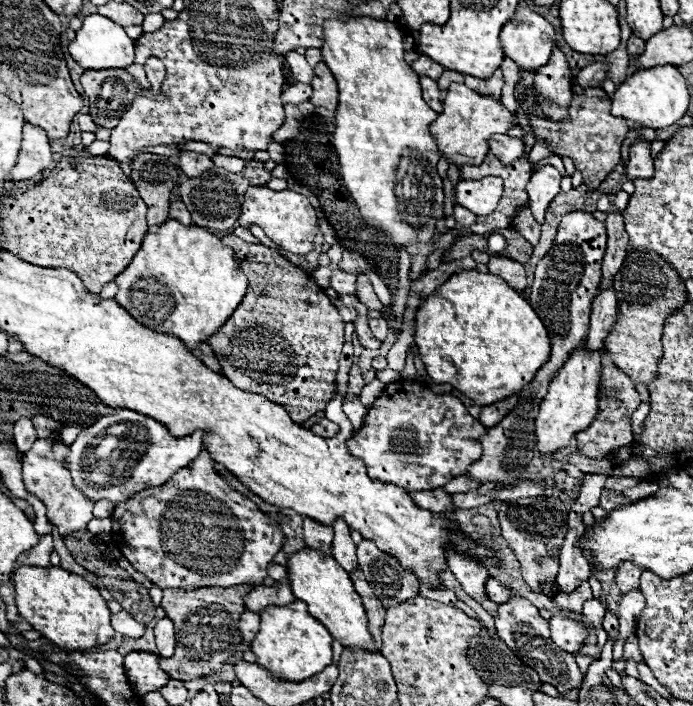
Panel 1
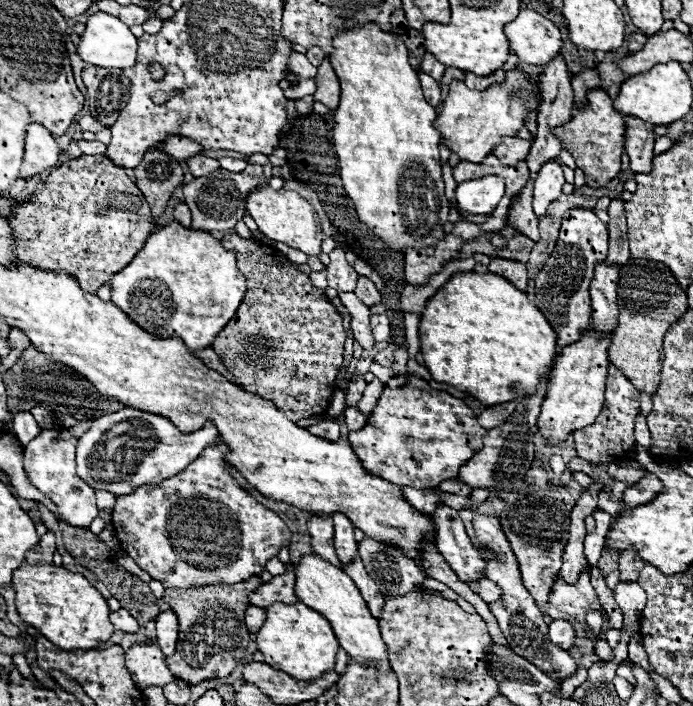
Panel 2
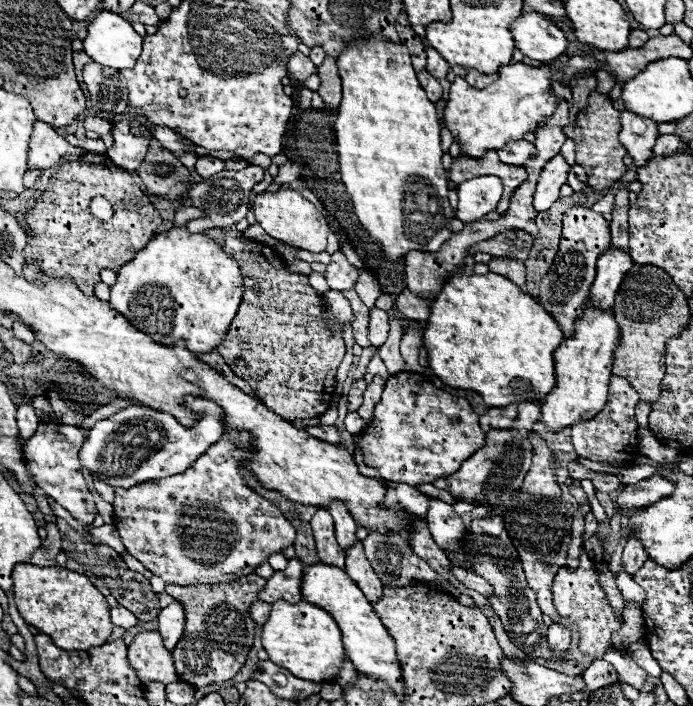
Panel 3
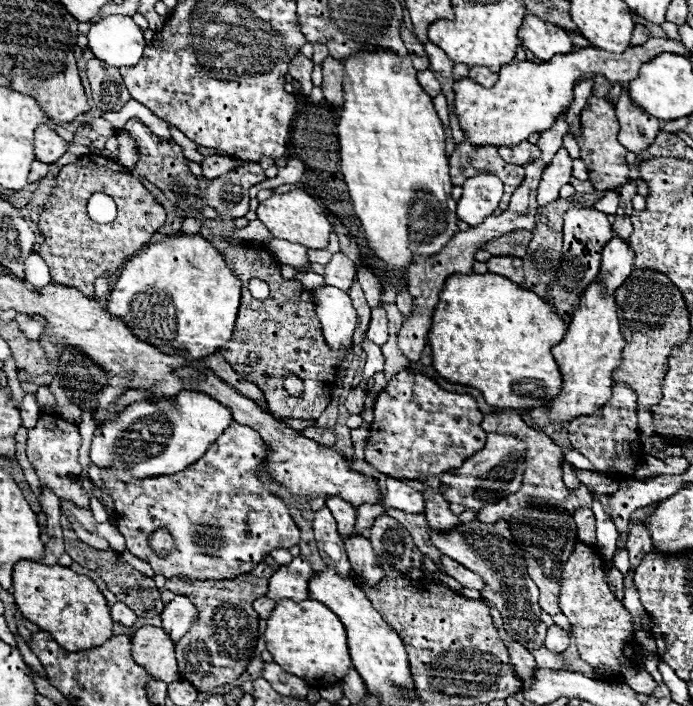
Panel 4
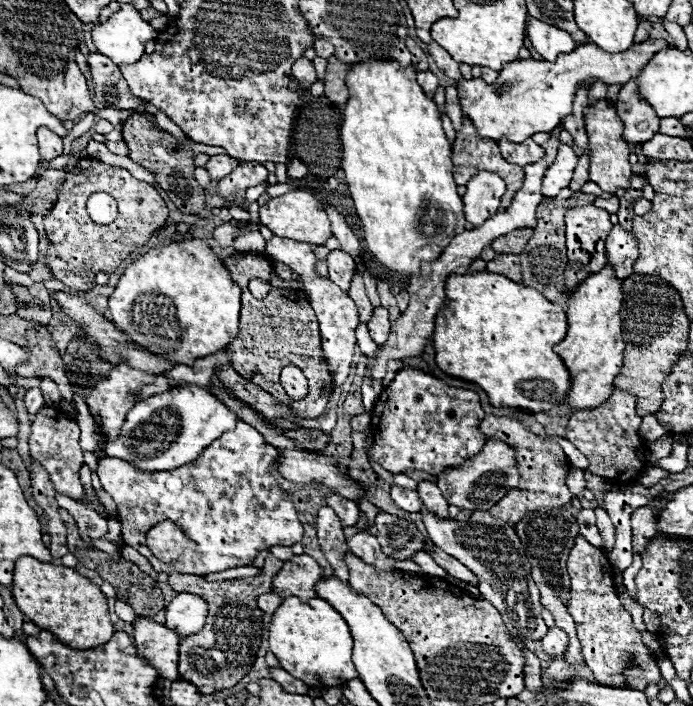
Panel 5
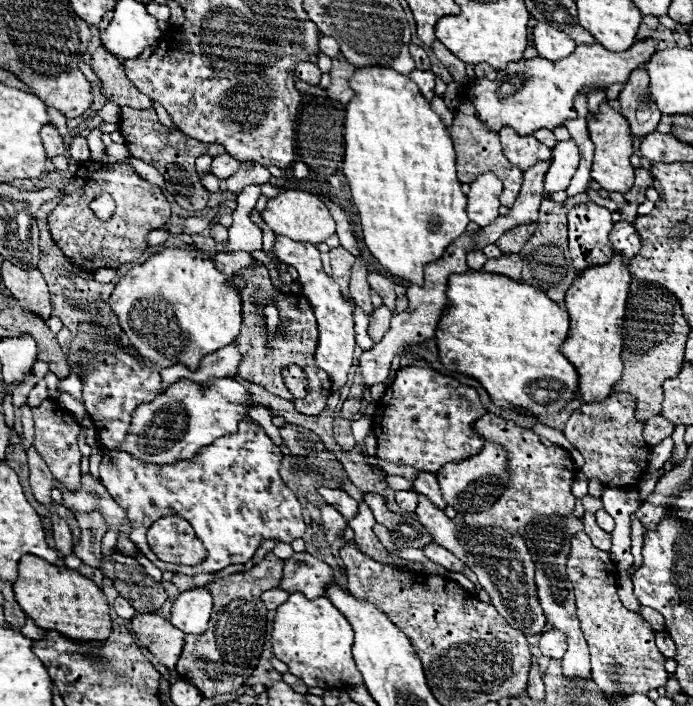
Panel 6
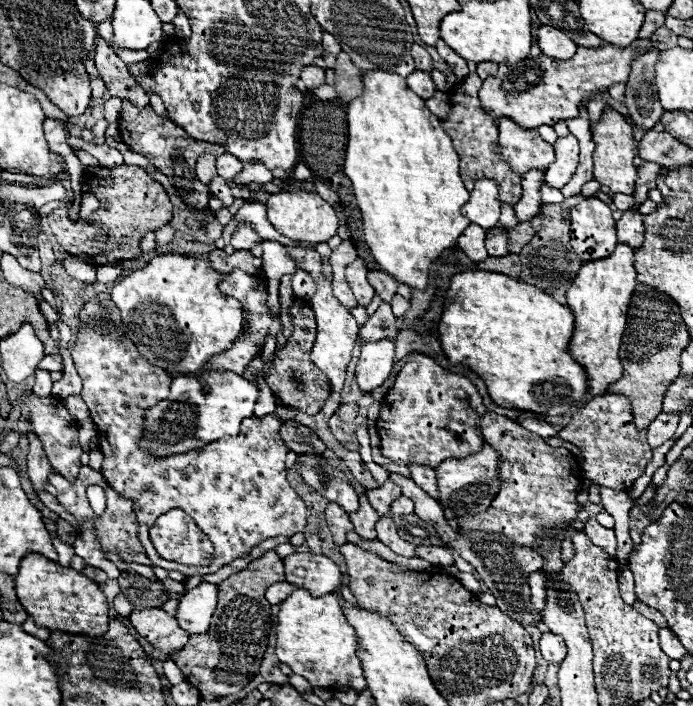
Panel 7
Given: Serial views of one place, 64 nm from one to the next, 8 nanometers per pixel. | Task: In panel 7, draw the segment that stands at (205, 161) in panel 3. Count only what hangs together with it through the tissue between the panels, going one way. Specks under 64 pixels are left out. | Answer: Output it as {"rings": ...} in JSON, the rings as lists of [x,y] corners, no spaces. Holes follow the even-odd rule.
{"rings":[[[222,154],[220,158],[216,158],[216,170],[218,170],[218,176],[232,182],[232,178],[242,170],[242,162],[232,158],[232,154]]]}

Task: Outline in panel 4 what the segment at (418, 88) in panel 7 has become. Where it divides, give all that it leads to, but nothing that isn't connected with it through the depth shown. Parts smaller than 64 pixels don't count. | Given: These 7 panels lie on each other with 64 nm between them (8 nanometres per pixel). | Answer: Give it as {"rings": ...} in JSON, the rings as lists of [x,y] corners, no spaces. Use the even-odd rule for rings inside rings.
{"rings":[[[424,70],[424,72],[418,72],[418,82],[420,86],[434,98],[436,94],[440,94],[440,82],[434,78],[434,74],[430,70]]]}

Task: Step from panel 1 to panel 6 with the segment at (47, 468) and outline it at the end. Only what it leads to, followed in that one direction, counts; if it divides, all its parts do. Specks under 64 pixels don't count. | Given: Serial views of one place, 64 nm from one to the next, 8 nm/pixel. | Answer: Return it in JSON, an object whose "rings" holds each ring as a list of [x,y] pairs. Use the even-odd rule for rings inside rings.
{"rings":[[[44,400],[40,406],[32,408],[34,414],[34,426],[36,426],[36,436],[34,436],[34,446],[42,454],[44,462],[52,470],[54,478],[64,482],[68,490],[78,490],[80,488],[80,450],[78,450],[78,436],[80,436],[80,424],[64,412],[64,408],[56,400]]]}

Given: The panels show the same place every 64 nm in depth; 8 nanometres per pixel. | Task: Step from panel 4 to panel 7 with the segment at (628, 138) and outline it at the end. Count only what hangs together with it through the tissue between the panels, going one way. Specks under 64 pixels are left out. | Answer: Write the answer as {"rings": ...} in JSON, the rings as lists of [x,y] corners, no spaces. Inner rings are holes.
{"rings":[[[650,42],[650,50],[634,58],[630,80],[626,82],[626,108],[632,120],[650,130],[662,116],[664,108],[656,98],[656,84],[654,84],[654,64],[660,56],[660,42]]]}

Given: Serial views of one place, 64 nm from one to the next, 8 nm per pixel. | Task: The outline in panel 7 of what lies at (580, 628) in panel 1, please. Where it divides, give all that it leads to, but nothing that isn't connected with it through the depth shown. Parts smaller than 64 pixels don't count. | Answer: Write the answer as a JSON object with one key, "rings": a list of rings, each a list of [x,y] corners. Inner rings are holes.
{"rings":[[[548,632],[548,634],[542,634],[540,638],[540,654],[552,662],[552,664],[560,664],[564,658],[566,658],[566,644],[560,636]]]}

